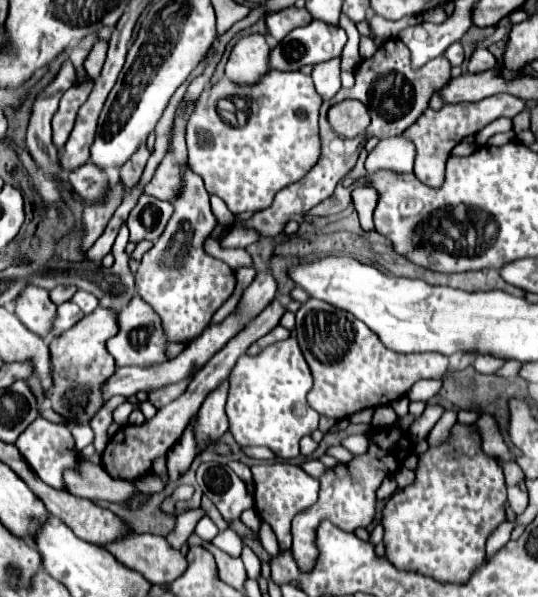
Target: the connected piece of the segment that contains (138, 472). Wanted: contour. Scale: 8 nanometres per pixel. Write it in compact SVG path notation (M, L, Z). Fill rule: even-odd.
M275 298L251 324L247 324L235 338L231 338L223 350L219 350L193 378L193 382L189 384L189 390L185 390L185 394L181 398L177 398L177 402L165 406L165 410L159 410L151 420L145 420L145 424L141 426L121 426L117 430L117 434L109 440L105 452L103 452L103 468L121 480L139 480L143 478L149 470L151 470L151 462L157 456L165 456L169 448L173 448L177 444L177 440L181 438L185 426L189 424L189 418L193 414L197 414L201 402L205 400L205 396L209 394L209 390L215 390L221 382L221 378L229 376L229 372L233 370L237 358L241 354L245 354L245 350L253 344L253 340L261 338L265 332L269 332L273 326L279 324L281 316L285 314L285 306L279 302L279 298Z

